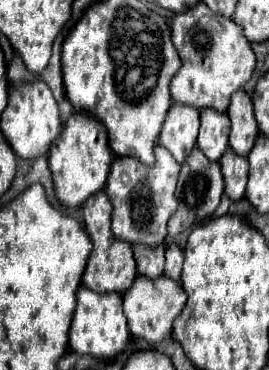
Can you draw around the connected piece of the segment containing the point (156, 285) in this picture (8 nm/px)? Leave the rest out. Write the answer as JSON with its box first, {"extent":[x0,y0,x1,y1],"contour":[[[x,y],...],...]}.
{"extent":[123,276,187,342],"contour":[[[137,276],[129,292],[123,294],[123,308],[125,316],[129,320],[129,330],[133,336],[143,338],[147,342],[161,342],[171,334],[173,320],[183,312],[187,302],[187,294],[181,288],[179,282],[173,282],[167,276],[161,276],[159,280],[149,280],[145,276]]]}

